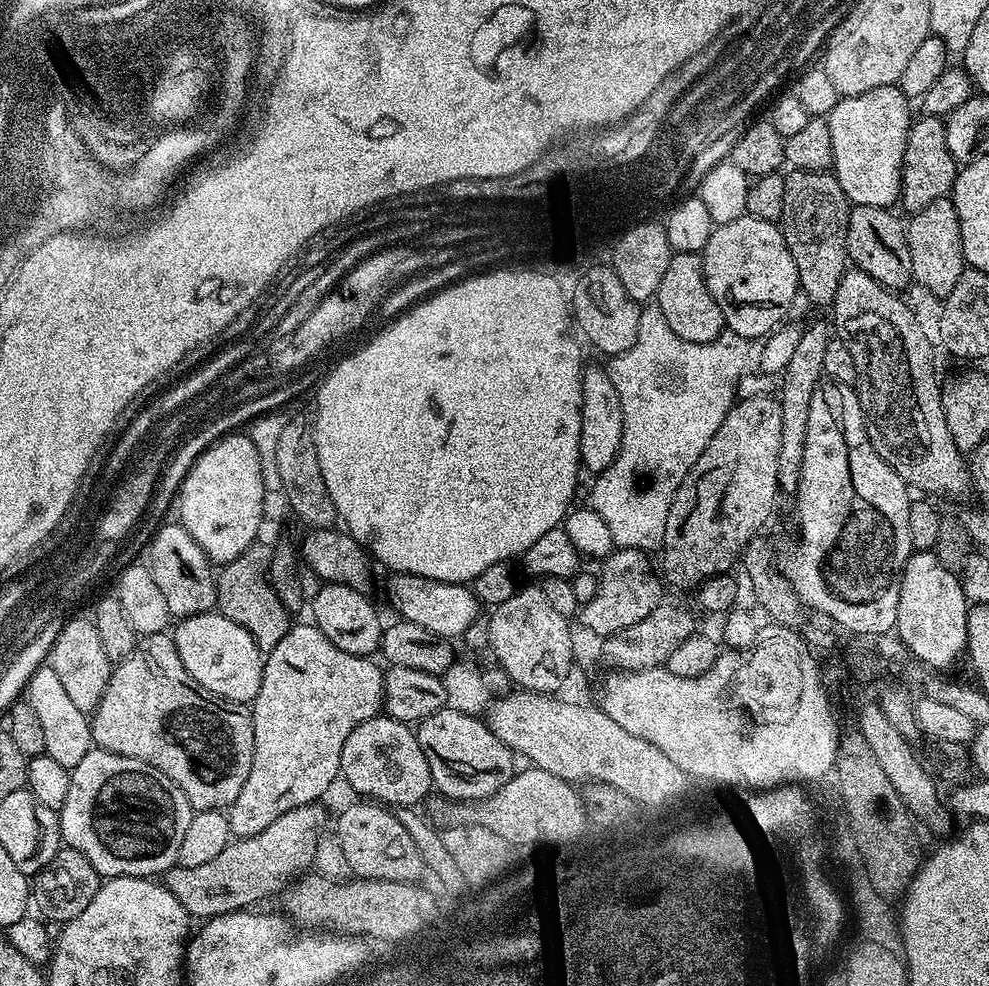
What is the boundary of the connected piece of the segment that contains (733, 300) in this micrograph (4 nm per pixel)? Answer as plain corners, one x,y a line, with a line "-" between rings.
746,214
734,222
715,225
710,234
710,242
706,242
702,255
704,281
710,294
714,294
714,302
718,302
718,310
722,310
727,331
752,342
755,336
767,337
785,323
784,315
788,316
791,313
791,302
796,292
801,289
798,269
790,250
787,249
786,238
773,221
759,220

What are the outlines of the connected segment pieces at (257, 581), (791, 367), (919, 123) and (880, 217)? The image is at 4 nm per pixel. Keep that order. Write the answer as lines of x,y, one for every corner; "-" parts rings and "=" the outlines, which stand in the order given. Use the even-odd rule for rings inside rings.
257,542
251,544
238,558
219,569
216,577
216,608
230,622
238,622
250,638
254,638
261,653
267,654
282,642
290,627
290,612
284,608
268,581
268,567
272,556
273,545
=
827,319
816,320
808,328
806,326
801,331
793,357
781,371
782,384
780,392
778,391
778,399
782,410
782,441
778,454
778,480
780,492
783,495
795,495
800,481
802,456
805,453
806,426
809,425
810,400
824,376
826,346
831,336
832,332
=
921,115
908,132
906,154
902,162
899,203
904,204
905,213
926,210
930,202
945,199
952,191
957,171
956,159
946,146
944,120
938,116
=
855,206
848,213
845,232
847,259
874,278
884,288
901,290
913,283
912,259
905,221
895,216
895,211
874,206

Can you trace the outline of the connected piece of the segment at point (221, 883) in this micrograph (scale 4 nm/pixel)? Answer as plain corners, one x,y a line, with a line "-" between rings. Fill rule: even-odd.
316,802
303,804
282,814
282,818
274,818
274,822
264,830
258,830
258,834
233,839
220,854
202,866
173,866
163,873
162,883
174,898
178,898
178,902
182,902
192,918
251,909
259,905
256,904
259,900
274,895
276,891
279,893
285,885
313,867
314,850
322,838
320,827
324,824
324,812
320,806

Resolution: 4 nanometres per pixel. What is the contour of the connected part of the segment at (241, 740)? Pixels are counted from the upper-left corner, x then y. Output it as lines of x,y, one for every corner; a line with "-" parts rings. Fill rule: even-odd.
167,631
141,635
137,639
132,653
113,667
110,682
106,686
95,712
91,713
90,723
92,742
95,747
105,748
107,752
114,754
138,758
142,762
154,766
154,770
162,770
162,774
166,774
166,778
170,778
170,782
174,782
182,790
182,794
186,794
190,806
196,812
227,809
228,805
234,802
234,798
238,798
238,794
242,794
242,786
246,786
246,778
250,778
250,766
254,762
254,722
252,721
251,707
248,704
239,704
237,700
219,699
213,696
210,690
206,690
198,682
194,682
194,678
190,678
190,670
186,670
186,666
182,666
182,658
178,658
176,644

